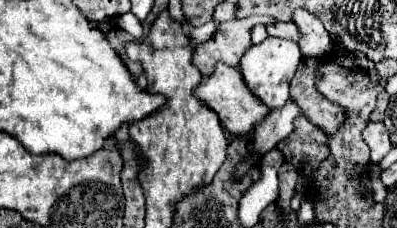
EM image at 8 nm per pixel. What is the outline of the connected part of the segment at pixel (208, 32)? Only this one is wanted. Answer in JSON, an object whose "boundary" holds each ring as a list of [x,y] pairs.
{"boundary":[[[208,21],[208,23],[202,25],[202,27],[192,27],[192,29],[188,31],[188,37],[190,37],[190,41],[192,41],[194,45],[204,43],[204,41],[208,41],[208,39],[214,35],[216,27],[218,27],[218,25],[216,25],[214,21]]]}

